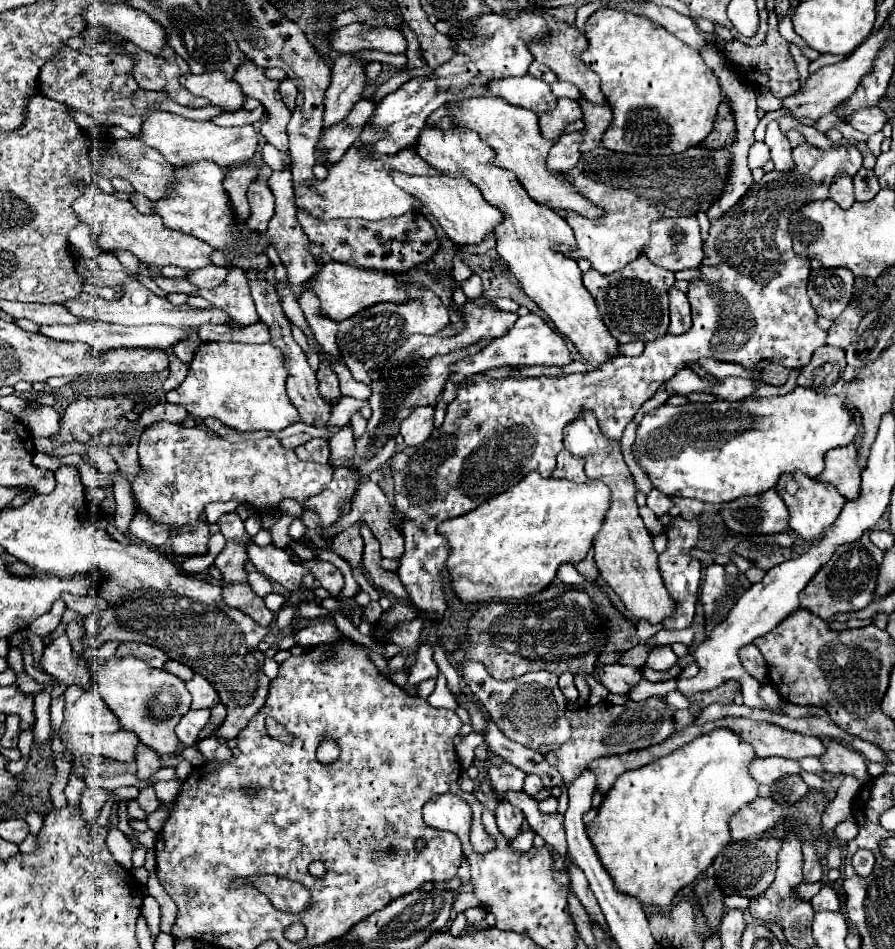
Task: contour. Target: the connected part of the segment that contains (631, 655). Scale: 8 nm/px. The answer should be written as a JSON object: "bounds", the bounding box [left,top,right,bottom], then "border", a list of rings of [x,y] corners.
{"bounds":[620,644,656,668],"border":[[[638,644],[632,650],[628,650],[628,652],[622,654],[620,664],[628,664],[628,666],[634,666],[634,668],[642,668],[646,664],[648,652],[654,650],[654,648],[656,648],[654,644]]]}

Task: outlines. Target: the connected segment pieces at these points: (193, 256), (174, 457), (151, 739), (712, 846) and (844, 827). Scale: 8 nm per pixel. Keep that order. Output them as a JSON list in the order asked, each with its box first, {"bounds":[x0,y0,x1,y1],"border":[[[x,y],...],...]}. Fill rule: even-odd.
[{"bounds":[74,183,214,272],"border":[[[78,183],[78,188],[80,188],[81,196],[76,198],[76,202],[74,202],[74,210],[76,210],[78,220],[92,224],[94,242],[104,252],[112,252],[116,248],[122,248],[122,250],[130,250],[146,266],[156,266],[156,268],[178,266],[188,272],[198,270],[198,268],[212,262],[210,256],[214,250],[208,244],[204,244],[202,240],[198,240],[194,236],[166,228],[158,214],[150,214],[150,216],[140,214],[130,200],[120,200],[112,194],[104,194],[96,184]]]},{"bounds":[132,422,334,556],"border":[[[160,422],[140,438],[140,470],[132,480],[132,496],[136,512],[150,516],[152,522],[170,530],[170,544],[176,556],[204,556],[208,552],[208,522],[200,520],[204,506],[210,502],[242,500],[256,512],[272,512],[286,498],[296,500],[302,508],[310,496],[322,492],[332,480],[334,468],[330,464],[302,462],[280,444],[278,438],[268,436],[262,442],[252,440],[232,444],[204,426],[178,426]],[[182,524],[194,524],[194,532],[182,532]]]},{"bounds":[94,656,190,754],"border":[[[110,656],[102,666],[94,666],[96,688],[108,708],[116,714],[120,728],[134,732],[144,746],[150,746],[158,754],[176,752],[180,746],[174,726],[190,710],[190,694],[184,680],[178,676],[148,666],[140,658]]]},{"bounds":[586,728,758,906],"border":[[[718,728],[694,738],[686,746],[652,764],[624,772],[624,776],[620,776],[606,792],[604,802],[598,808],[598,818],[586,828],[604,868],[612,874],[616,888],[644,904],[670,906],[676,892],[694,882],[712,864],[720,850],[730,844],[728,818],[744,804],[758,798],[758,784],[748,776],[754,758],[756,752],[752,752],[752,746],[740,740],[736,732]]]},{"bounds":[836,820,858,840],"border":[[[844,820],[844,822],[840,822],[838,826],[836,826],[836,834],[842,838],[842,840],[852,840],[854,836],[856,836],[856,832],[858,832],[858,828],[856,828],[856,824],[854,824],[854,820]]]}]

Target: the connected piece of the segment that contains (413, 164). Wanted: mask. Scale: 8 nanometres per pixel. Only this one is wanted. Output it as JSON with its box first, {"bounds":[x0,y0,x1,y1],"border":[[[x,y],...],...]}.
{"bounds":[296,140,442,220],"border":[[[358,140],[354,142],[352,148],[348,148],[348,152],[342,156],[342,160],[330,168],[330,174],[326,180],[316,180],[318,194],[310,194],[306,186],[300,186],[296,190],[296,206],[306,208],[308,212],[312,212],[314,216],[318,216],[322,220],[330,220],[330,218],[364,218],[364,220],[396,218],[396,216],[402,216],[404,212],[416,208],[418,200],[394,184],[388,168],[398,168],[398,172],[414,174],[414,176],[416,174],[418,176],[442,176],[442,172],[436,172],[436,168],[432,168],[430,164],[424,164],[424,160],[420,160],[420,156],[416,156],[416,152],[412,148],[402,150],[396,156],[370,158],[368,154],[362,156],[356,146],[360,146]]]}

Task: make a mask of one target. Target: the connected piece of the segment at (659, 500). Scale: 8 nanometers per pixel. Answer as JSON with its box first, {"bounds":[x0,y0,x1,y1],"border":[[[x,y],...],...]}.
{"bounds":[646,488,672,516],"border":[[[652,488],[652,492],[646,496],[646,500],[648,500],[648,502],[646,502],[648,508],[654,510],[656,516],[662,516],[662,514],[666,514],[666,512],[672,508],[672,500],[670,500],[668,496],[660,494],[656,488]]]}

